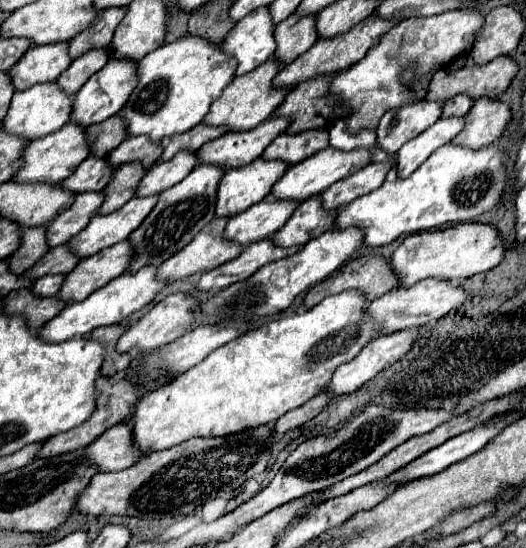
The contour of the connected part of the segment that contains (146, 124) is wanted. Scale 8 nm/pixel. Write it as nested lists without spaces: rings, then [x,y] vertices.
[[[185,35],[173,43],[165,43],[165,45],[157,47],[155,51],[145,55],[139,63],[141,63],[139,65],[139,85],[133,91],[133,95],[129,97],[131,107],[125,105],[119,113],[127,123],[129,135],[149,135],[153,141],[161,141],[165,137],[185,133],[185,131],[193,129],[195,125],[199,125],[205,119],[205,115],[209,113],[211,103],[215,99],[219,99],[223,89],[233,81],[235,69],[237,69],[237,61],[233,57],[225,55],[225,51],[221,51],[221,43],[213,43],[203,37],[193,37],[193,35]]]

